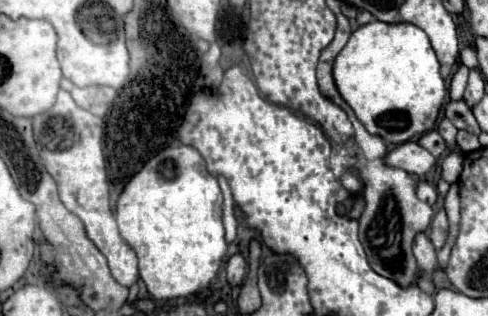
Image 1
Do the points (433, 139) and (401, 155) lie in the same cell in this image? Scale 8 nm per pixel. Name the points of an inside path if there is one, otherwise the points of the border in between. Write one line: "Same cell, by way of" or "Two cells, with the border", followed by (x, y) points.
Two cells, with the border (416, 140), (418, 141), (418, 144), (420, 144), (420, 146), (426, 148), (428, 152), (431, 152), (435, 157), (439, 159)

